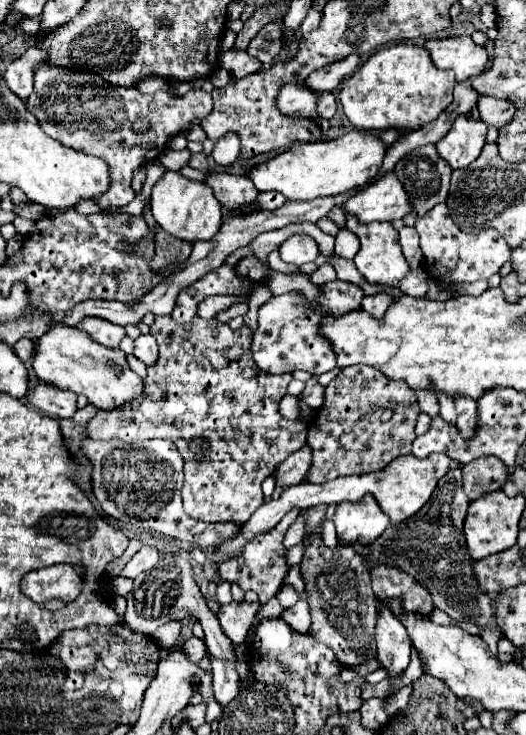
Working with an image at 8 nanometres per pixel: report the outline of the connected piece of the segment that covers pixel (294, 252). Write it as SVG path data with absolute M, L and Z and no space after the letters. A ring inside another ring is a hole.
M296 233L292 237L288 237L282 245L280 245L280 257L286 263L294 263L294 265L304 265L310 263L318 257L318 245L310 235L304 233Z

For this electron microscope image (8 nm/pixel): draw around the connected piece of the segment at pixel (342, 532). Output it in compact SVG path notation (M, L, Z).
M370 493L362 497L362 501L352 503L344 501L338 505L334 515L334 525L340 541L358 541L362 545L374 543L384 529L388 527L390 519L378 509L378 503Z

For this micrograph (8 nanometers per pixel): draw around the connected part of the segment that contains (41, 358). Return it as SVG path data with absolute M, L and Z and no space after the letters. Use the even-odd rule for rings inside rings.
M50 323L50 329L36 339L34 353L34 371L36 375L58 389L82 393L88 401L100 409L114 409L142 393L142 379L128 367L126 353L122 349L110 349L94 343L88 333L82 333L78 327L66 323Z

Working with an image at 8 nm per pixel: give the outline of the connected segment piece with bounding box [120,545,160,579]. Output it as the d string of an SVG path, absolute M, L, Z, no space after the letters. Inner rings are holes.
M144 545L144 547L130 559L130 563L122 569L120 575L134 579L134 577L138 577L140 573L150 571L150 569L158 563L158 559L160 559L160 551L158 551L154 545Z

